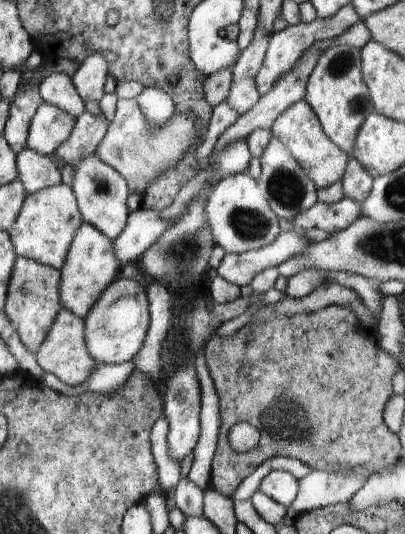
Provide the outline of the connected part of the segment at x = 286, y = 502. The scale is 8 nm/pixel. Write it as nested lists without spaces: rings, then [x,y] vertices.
[[[289,471],[266,472],[260,482],[260,491],[286,508],[293,504],[298,488],[298,480]]]

